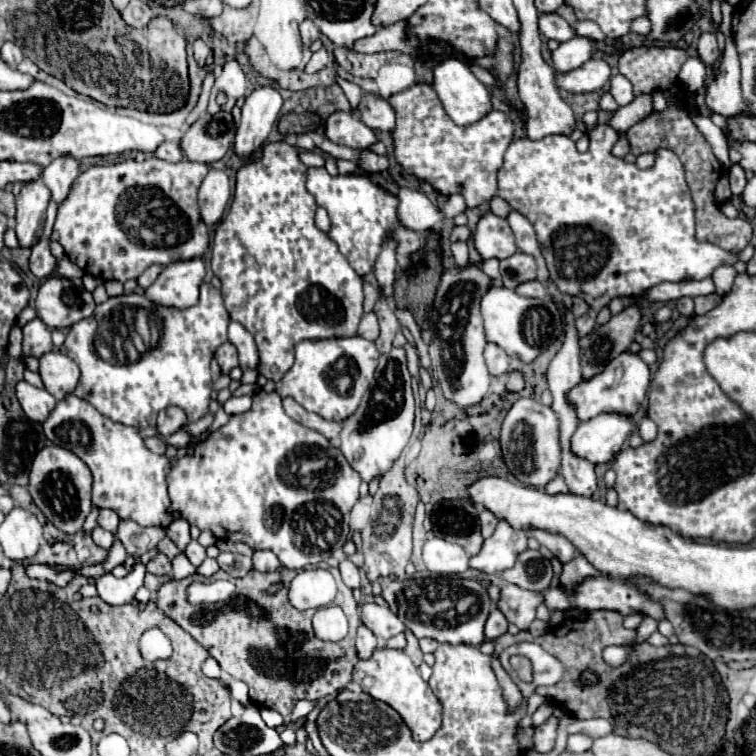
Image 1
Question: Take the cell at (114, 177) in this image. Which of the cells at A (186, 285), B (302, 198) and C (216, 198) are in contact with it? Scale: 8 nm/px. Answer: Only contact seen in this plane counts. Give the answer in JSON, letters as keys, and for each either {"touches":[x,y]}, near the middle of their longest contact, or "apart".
{"A":{"touches":[183,260]},"B":{"touches":[210,239]},"C":{"touches":[198,203]}}

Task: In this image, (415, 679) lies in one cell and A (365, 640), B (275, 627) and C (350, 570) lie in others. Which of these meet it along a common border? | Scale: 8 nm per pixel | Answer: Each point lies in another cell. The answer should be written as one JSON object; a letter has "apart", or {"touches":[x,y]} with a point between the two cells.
{"A":{"touches":[370,655]},"B":{"touches":[352,671]},"C":"apart"}

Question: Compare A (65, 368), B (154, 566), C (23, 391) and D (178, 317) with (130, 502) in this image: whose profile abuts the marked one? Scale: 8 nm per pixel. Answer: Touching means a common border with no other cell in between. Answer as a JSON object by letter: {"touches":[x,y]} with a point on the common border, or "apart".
{"A":{"touches":[64,395]},"B":"apart","C":{"touches":[50,411]},"D":{"touches":[102,413]}}

